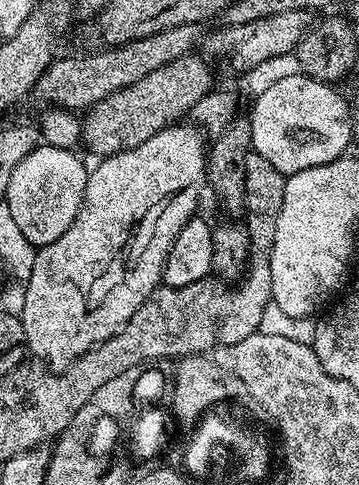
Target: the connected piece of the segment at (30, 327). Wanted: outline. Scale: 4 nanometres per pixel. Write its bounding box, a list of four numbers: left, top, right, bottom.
[21,123,207,371]

